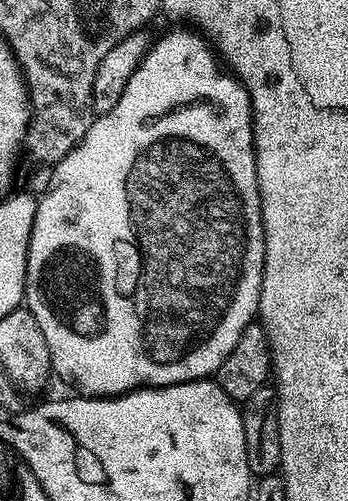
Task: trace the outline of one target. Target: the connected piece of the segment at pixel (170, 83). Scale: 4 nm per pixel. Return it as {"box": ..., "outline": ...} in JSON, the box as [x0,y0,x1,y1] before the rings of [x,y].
{"box":[25,28,265,396],"outline":[[[175,28],[171,36],[163,36],[159,41],[152,43],[147,49],[145,58],[139,64],[137,70],[133,70],[133,78],[125,86],[125,94],[117,101],[117,106],[109,110],[105,116],[96,116],[91,124],[91,130],[85,134],[85,138],[65,158],[61,158],[57,170],[51,176],[51,188],[43,192],[43,200],[35,205],[35,228],[31,232],[31,241],[27,251],[27,282],[25,285],[25,306],[37,318],[37,326],[41,326],[41,334],[45,334],[45,343],[51,347],[51,371],[63,380],[75,380],[80,393],[84,396],[122,396],[124,392],[130,392],[144,386],[148,388],[164,388],[170,384],[180,384],[186,380],[205,380],[212,374],[218,373],[219,364],[225,362],[229,350],[237,346],[237,338],[241,338],[241,330],[253,323],[253,317],[259,310],[259,281],[261,269],[265,262],[265,230],[261,226],[261,205],[259,203],[259,178],[257,176],[257,162],[253,155],[253,113],[251,110],[251,95],[243,85],[237,82],[234,75],[225,73],[219,69],[220,57],[213,51],[212,45],[203,44],[199,36],[194,36],[187,28]]]}

